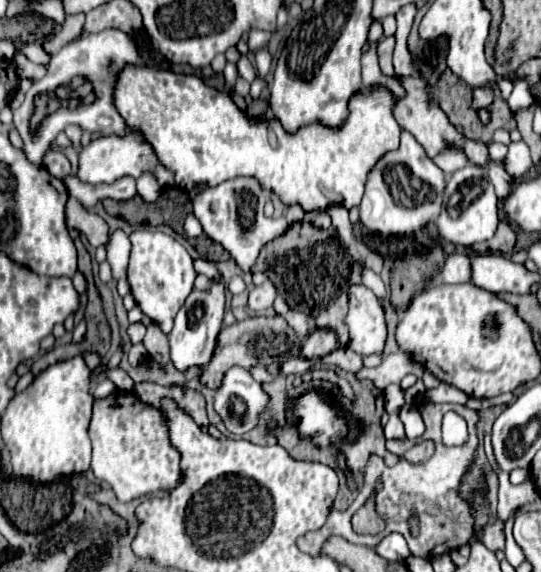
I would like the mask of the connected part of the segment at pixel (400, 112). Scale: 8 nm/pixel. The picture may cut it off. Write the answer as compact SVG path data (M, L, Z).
M398 76L398 82L402 84L402 88L406 90L406 96L404 98L394 98L394 118L398 120L400 128L408 130L426 150L426 154L432 158L436 154L440 154L448 144L458 144L466 150L468 158L478 164L478 166L484 166L488 162L488 148L486 144L482 142L474 142L474 140L468 140L464 138L446 118L446 114L440 110L440 106L436 102L430 102L428 100L428 88L426 84L420 80L420 78L412 78L412 76Z

